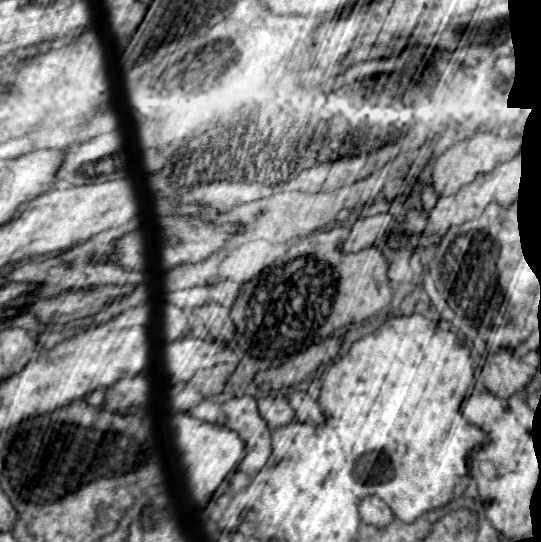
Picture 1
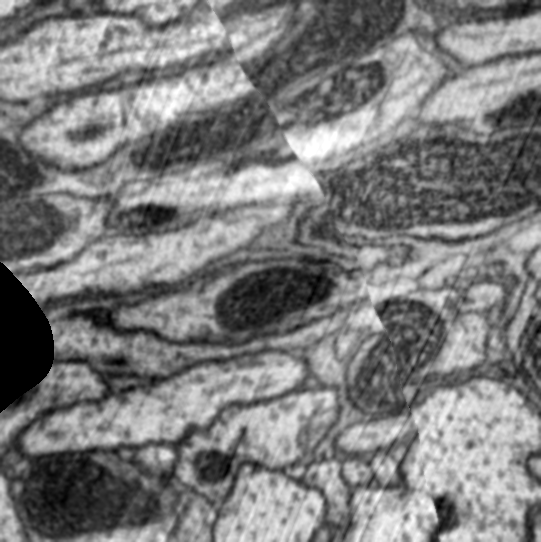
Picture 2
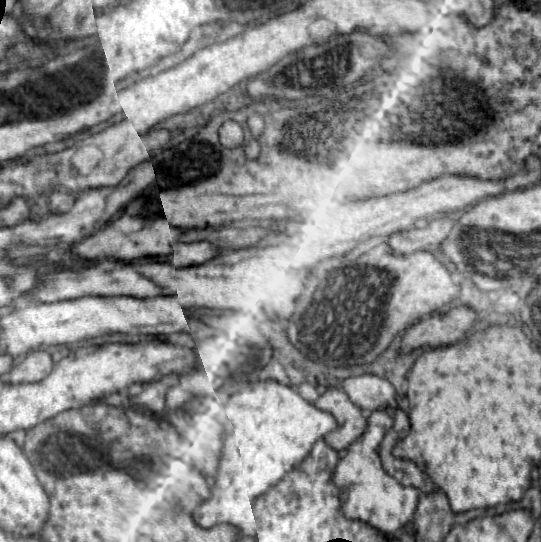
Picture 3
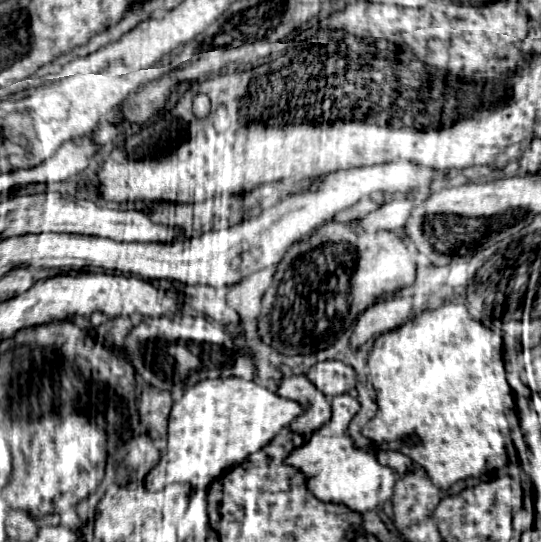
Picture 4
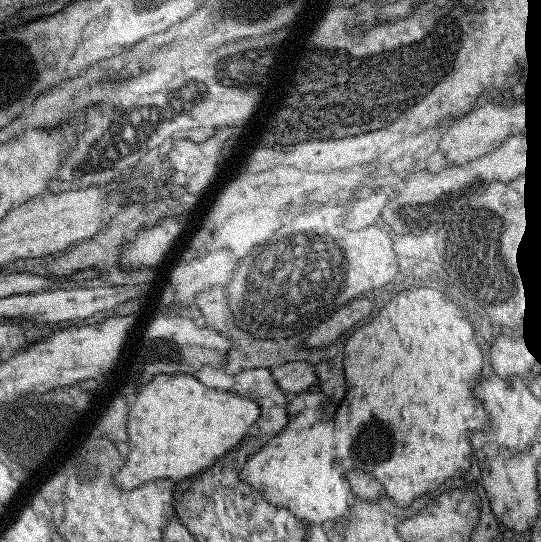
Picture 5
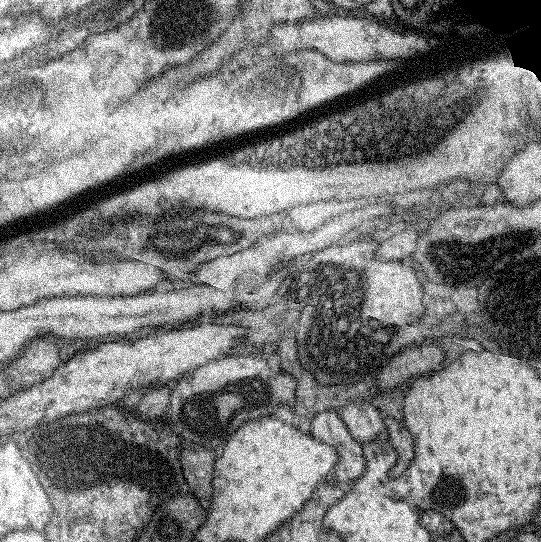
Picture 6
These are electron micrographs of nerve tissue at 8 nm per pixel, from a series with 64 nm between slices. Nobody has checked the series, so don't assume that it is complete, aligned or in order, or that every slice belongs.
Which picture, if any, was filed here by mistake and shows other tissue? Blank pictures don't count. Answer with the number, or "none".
none

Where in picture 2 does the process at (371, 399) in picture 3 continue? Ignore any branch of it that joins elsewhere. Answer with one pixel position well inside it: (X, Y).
(355, 473)

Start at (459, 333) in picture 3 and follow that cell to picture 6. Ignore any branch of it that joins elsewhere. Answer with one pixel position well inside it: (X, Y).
(422, 359)

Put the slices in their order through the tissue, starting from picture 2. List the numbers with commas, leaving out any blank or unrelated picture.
2, 1, 5, 6, 4, 3

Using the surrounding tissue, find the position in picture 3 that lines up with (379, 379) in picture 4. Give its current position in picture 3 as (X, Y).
(416, 398)

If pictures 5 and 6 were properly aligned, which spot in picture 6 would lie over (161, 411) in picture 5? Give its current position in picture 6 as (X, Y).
(243, 463)

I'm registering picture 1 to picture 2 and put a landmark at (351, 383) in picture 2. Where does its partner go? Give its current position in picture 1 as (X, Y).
(248, 327)

